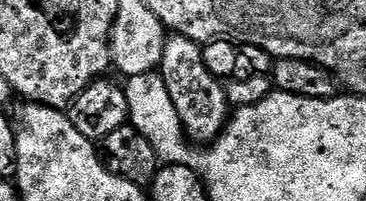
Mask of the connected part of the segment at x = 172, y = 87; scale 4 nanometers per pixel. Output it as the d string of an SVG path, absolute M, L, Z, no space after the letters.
M172 35L164 42L164 54L158 66L160 78L174 99L178 117L182 119L184 132L193 143L211 143L220 136L230 120L228 90L221 78L214 76L210 67L206 67L203 48L188 37Z

